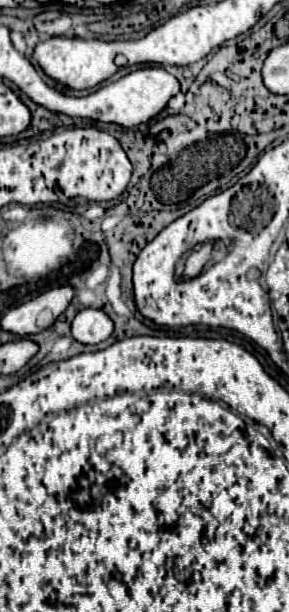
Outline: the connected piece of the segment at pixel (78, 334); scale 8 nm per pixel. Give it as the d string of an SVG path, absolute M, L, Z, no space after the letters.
M82 309L72 321L72 335L76 341L94 345L108 339L114 331L114 321L102 309Z

